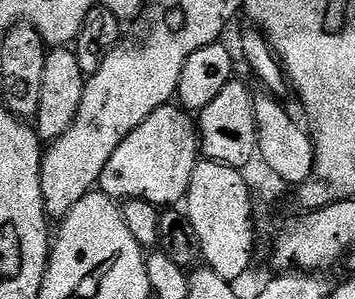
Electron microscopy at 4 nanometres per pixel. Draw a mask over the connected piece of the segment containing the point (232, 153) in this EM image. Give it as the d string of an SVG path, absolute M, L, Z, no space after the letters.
M233 79L221 87L217 99L209 107L197 113L198 148L202 156L209 161L216 161L234 169L246 170L251 160L256 160L257 127L255 126L255 97L239 79Z

